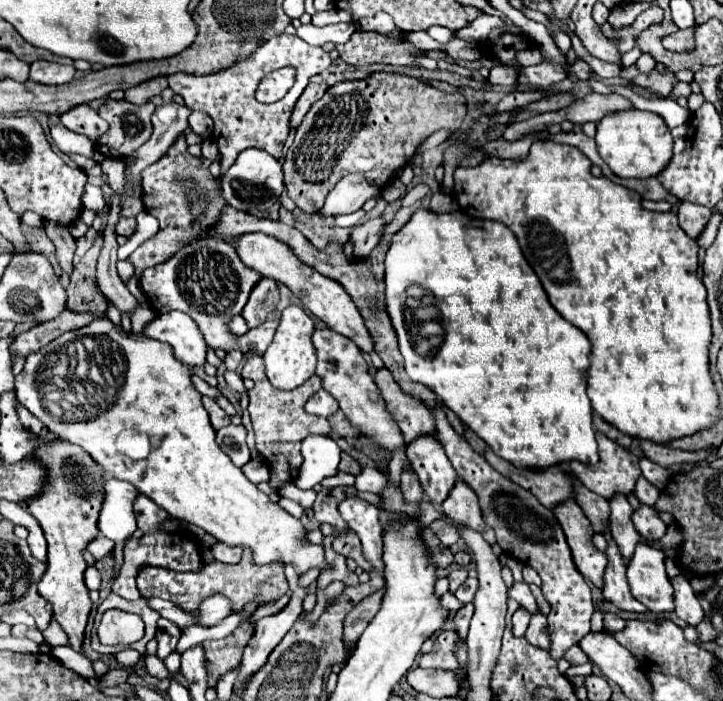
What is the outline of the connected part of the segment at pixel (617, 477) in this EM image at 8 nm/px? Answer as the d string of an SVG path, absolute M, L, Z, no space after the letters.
M597 433L599 443L599 463L583 465L579 461L571 461L571 473L593 493L603 499L613 499L615 495L629 495L635 491L635 483L641 475L639 459L631 455L621 445L613 443L605 435Z

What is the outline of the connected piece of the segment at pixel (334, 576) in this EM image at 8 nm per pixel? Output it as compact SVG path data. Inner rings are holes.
M327 536L324 538L322 545L325 550L325 557L329 567L320 572L317 578L317 586L320 589L325 589L330 583L336 580L344 580L345 577L349 577L349 586L356 586L359 584L359 578L355 572L352 572L347 567L347 558L345 556L339 556L332 548L334 536Z

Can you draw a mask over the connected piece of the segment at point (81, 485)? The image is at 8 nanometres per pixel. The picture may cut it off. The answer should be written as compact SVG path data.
M55 441L51 445L41 445L33 457L37 457L49 471L49 481L45 491L33 501L25 501L21 507L29 511L39 523L49 543L47 571L43 573L37 589L39 595L53 605L53 617L69 637L69 645L83 653L85 625L91 611L89 591L83 583L83 573L87 563L83 559L83 549L91 539L97 537L97 517L103 501L103 467L97 465L81 447L69 441Z

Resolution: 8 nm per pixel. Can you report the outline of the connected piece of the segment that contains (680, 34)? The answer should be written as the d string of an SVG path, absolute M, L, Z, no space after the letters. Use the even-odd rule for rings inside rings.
M687 29L687 31L677 31L677 51L689 51L693 49L693 29Z

